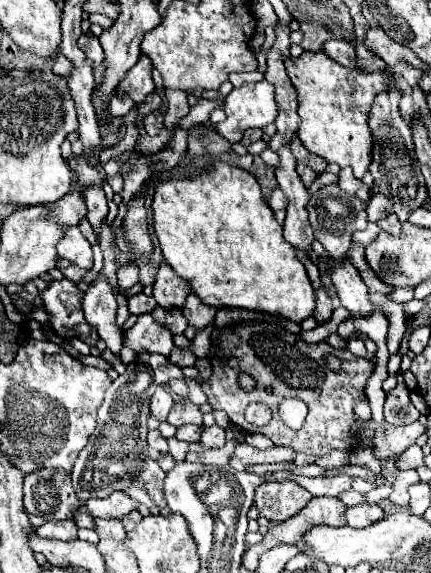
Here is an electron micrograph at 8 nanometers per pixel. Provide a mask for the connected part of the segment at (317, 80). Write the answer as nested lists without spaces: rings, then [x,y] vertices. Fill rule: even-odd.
[[[304,51],[298,59],[286,57],[284,65],[300,97],[300,127],[296,135],[300,137],[302,145],[328,163],[336,163],[340,167],[350,165],[354,169],[354,177],[362,179],[372,163],[374,147],[374,137],[368,127],[368,115],[376,95],[388,93],[388,73],[366,73],[358,67],[346,69],[322,51]]]

